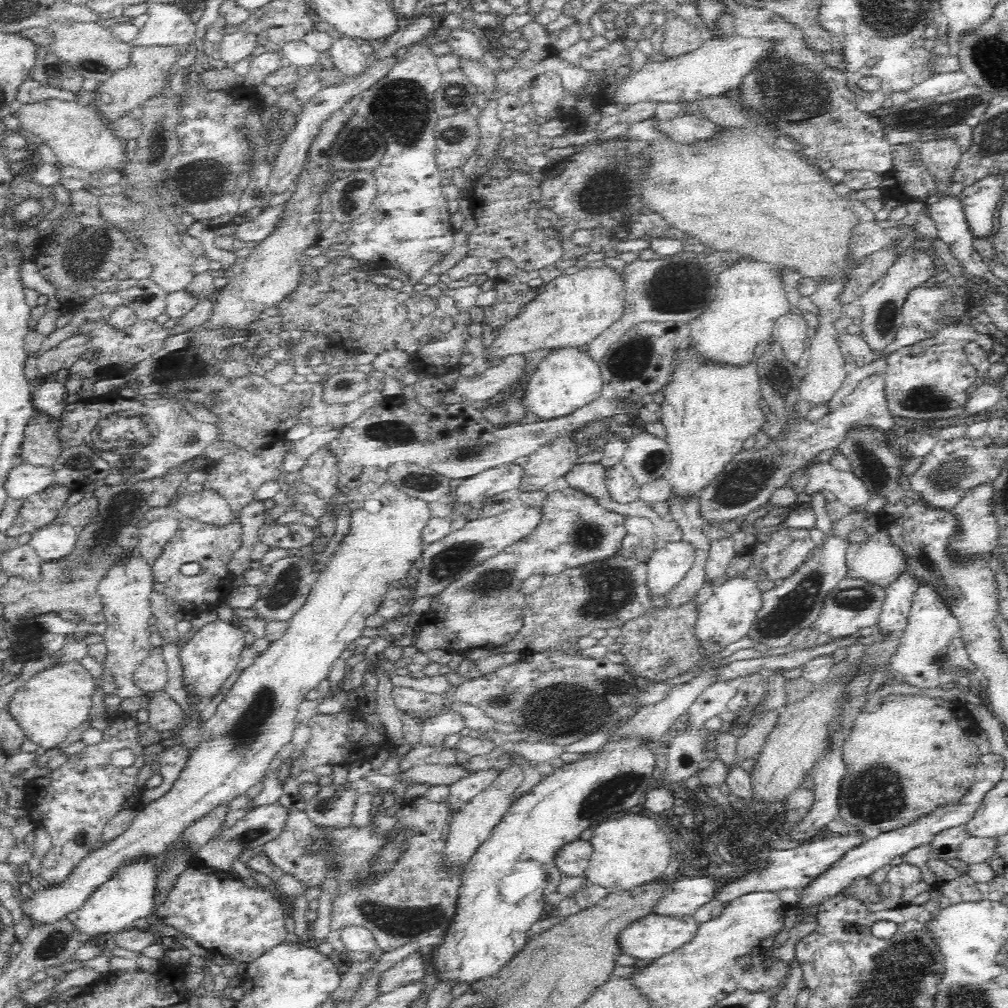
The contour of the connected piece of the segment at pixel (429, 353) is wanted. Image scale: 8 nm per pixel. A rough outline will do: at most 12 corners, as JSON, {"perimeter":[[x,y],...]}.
{"perimeter":[[448,296],[437,307],[453,327],[423,344],[409,368],[425,375],[448,373],[466,350],[468,313]]}

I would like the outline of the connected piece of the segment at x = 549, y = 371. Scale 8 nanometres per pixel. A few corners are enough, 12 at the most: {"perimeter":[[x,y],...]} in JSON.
{"perimeter":[[578,347],[554,349],[522,401],[548,420],[600,397],[600,365]]}

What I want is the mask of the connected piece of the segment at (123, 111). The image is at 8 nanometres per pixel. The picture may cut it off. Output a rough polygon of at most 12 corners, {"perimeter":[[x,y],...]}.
{"perimeter":[[176,46],[131,47],[91,103],[108,122],[161,92]]}

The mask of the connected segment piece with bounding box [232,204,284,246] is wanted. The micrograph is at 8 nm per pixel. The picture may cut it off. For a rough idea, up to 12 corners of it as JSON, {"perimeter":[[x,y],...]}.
{"perimeter":[[284,204],[254,219],[240,218],[235,239],[252,246],[264,240],[282,218]]}

